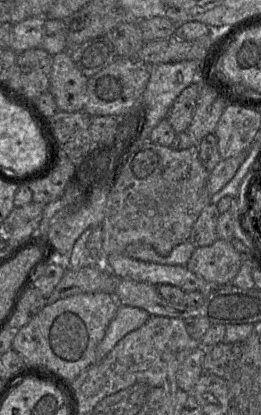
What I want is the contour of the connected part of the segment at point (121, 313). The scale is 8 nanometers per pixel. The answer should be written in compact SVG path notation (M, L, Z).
M119 305L104 338L97 346L97 362L101 362L125 335L144 325L150 316L144 309Z

